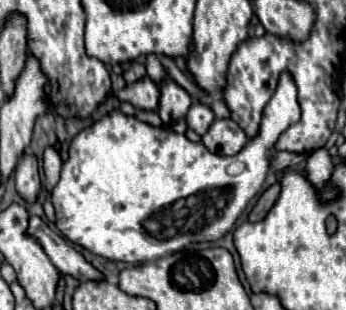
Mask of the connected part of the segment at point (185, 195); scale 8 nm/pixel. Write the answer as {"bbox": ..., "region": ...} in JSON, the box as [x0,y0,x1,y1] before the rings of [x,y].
{"bbox":[51,73,301,263],"region":[[[289,73],[281,75],[273,97],[265,105],[259,133],[233,157],[215,157],[203,143],[189,141],[185,135],[153,127],[119,109],[111,111],[77,133],[69,145],[69,157],[63,163],[61,179],[51,191],[51,203],[57,215],[55,225],[71,243],[105,259],[123,263],[147,263],[181,251],[191,243],[215,241],[233,227],[247,203],[261,191],[275,143],[289,125],[297,123],[297,119],[301,119],[297,85]]]}

